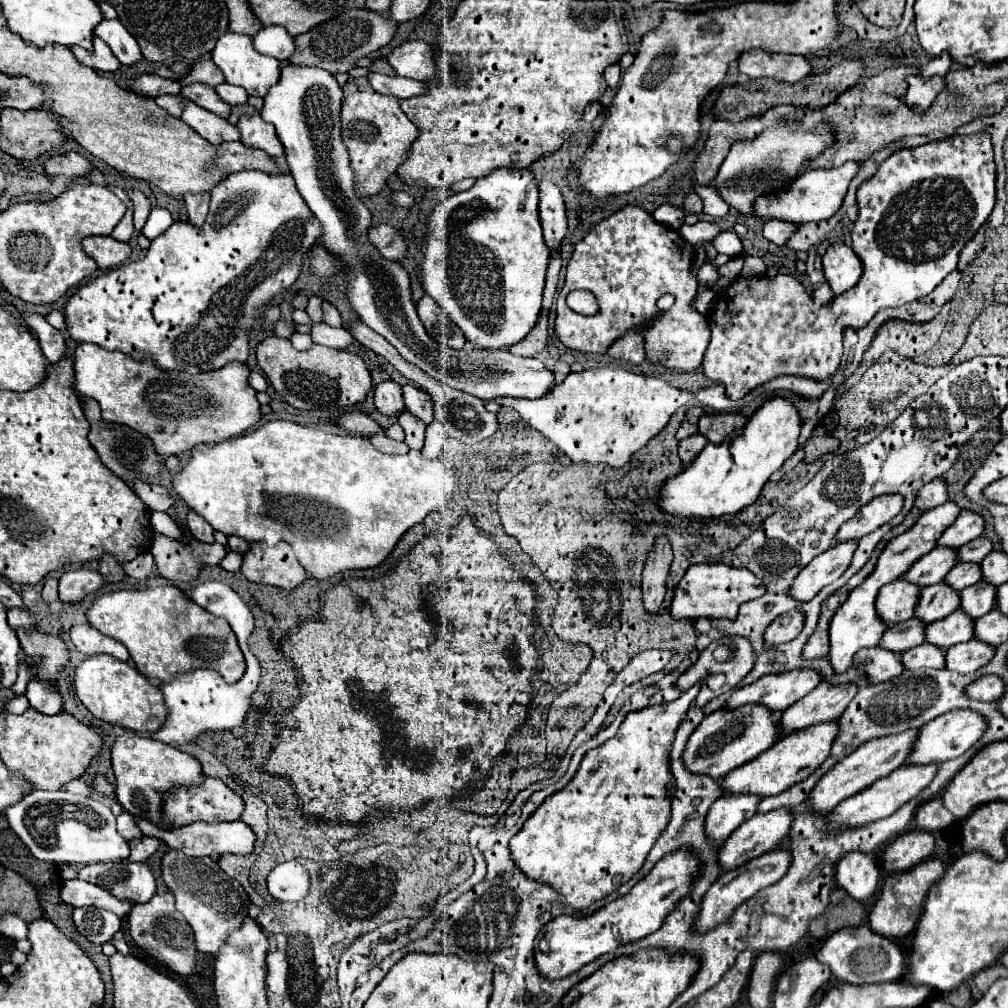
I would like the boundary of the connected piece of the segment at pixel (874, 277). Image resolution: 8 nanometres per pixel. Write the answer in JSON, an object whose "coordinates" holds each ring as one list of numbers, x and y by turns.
{"coordinates":[[987,133,959,135,959,137,943,139,943,141,931,141,931,143,919,145,919,147,911,147,911,149,899,149,889,159,885,159,885,163,879,167,879,171,871,179,867,179,859,187,859,191,857,191,857,203,859,203,859,217,855,221,851,237,853,237,853,251,863,261,863,275,861,275,859,283,853,289,849,289,847,293,833,297,827,305,817,305,815,299,805,291,805,287,803,287,803,283,799,279,795,279,793,275,783,275,783,273,775,275,773,279,765,277,765,275,761,275,761,277,737,277,725,291,721,289,721,291,715,293,713,305,711,305,709,313,707,313,707,321,709,321,709,327,711,327,711,341,709,341,709,347,707,347,705,355,703,355,701,367,703,367,703,375,707,379,725,385,725,395,729,399,733,399,733,401,743,399,755,387,759,387,759,385,775,379,775,377,781,377,781,375,799,375,799,377,807,377,807,379,815,379,815,381,827,381,837,371,837,367,841,363,841,355,843,355,843,331,847,327,861,329,861,327,865,327,873,319,873,315,881,307,899,307,903,303,911,303,915,299,921,299,921,297,929,295,957,267,959,251,973,237,973,233,977,233,977,229,987,221,987,217,993,211,993,205,995,205,995,161,993,161,991,137]]}

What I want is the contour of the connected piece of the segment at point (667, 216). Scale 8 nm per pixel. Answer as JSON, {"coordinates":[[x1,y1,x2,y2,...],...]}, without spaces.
{"coordinates":[[663,203,663,205,659,205,659,207,655,209,653,219,659,221,659,223,663,223,663,225,673,227,675,231,679,231,681,225,685,223,685,215,687,215,687,213,685,213,681,207,675,207,675,205,671,205,671,203]]}

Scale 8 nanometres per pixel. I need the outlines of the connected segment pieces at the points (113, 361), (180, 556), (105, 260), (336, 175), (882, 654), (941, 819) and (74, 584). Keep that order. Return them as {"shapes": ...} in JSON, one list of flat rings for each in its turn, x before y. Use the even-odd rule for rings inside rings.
{"shapes":[[[81,343,73,353,73,367,77,367,77,391,85,397,95,399,101,405,101,413,107,423,119,423,135,429,153,443,159,455,165,457,189,451,197,443,219,443,231,437,239,437,261,419,261,405,257,401,257,391,249,385,251,369,239,361,231,361,223,369,189,375,185,371,159,369,151,357,135,361,133,357,121,351,105,351,93,343],[195,393,207,393,205,397,209,399,209,405,205,409,203,401,197,399,195,403]],[[159,535,153,537,151,542,151,555,155,557,159,575,171,581,193,581,202,566,217,565,225,553,225,547,219,543,207,545,195,539,184,544]],[[87,237,83,239,83,249,89,257,93,257,99,265,99,269,117,267,131,255,129,243,117,241,113,237]],[[281,61,281,79,273,85,273,89,269,89,259,115,277,129,277,137,285,147,287,163,297,189,323,225,323,245,349,265,347,297,351,307,365,325,385,337,409,363,417,365,431,377,453,385,455,389,473,393,483,401,497,397,545,397,555,387,555,375,543,361,535,357,515,357,507,349,473,349,469,353,467,349,455,351,425,333,411,301,407,271,399,263,383,259,367,241,371,211,353,191,353,173,349,169,347,149,341,141,341,101,343,89,331,73,317,67,299,67,289,61]],[[865,647,857,653,857,657,853,659,855,667,863,669,869,677,869,681,873,683,881,683,881,681,889,681,893,679,893,675,901,675,905,671,905,665,899,657,899,653,883,649,883,647]],[[935,797,927,803,923,803,915,813,917,827,923,831,929,831,929,833,941,831,941,829,949,827,953,821,955,821,955,817,943,807,941,797]],[[91,569,65,571,59,579,59,601,77,605,89,593,93,593,101,587,103,587,103,577,99,571,91,571]]]}

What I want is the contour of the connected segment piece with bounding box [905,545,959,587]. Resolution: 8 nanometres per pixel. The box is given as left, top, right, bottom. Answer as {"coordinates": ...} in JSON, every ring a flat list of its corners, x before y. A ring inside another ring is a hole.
{"coordinates":[[935,547,931,553,927,553,925,557,921,557,907,573,905,577,919,585,919,587,925,587,925,585,933,585,933,583,939,583,945,579,945,575,957,565,957,549,949,549,949,547]]}

